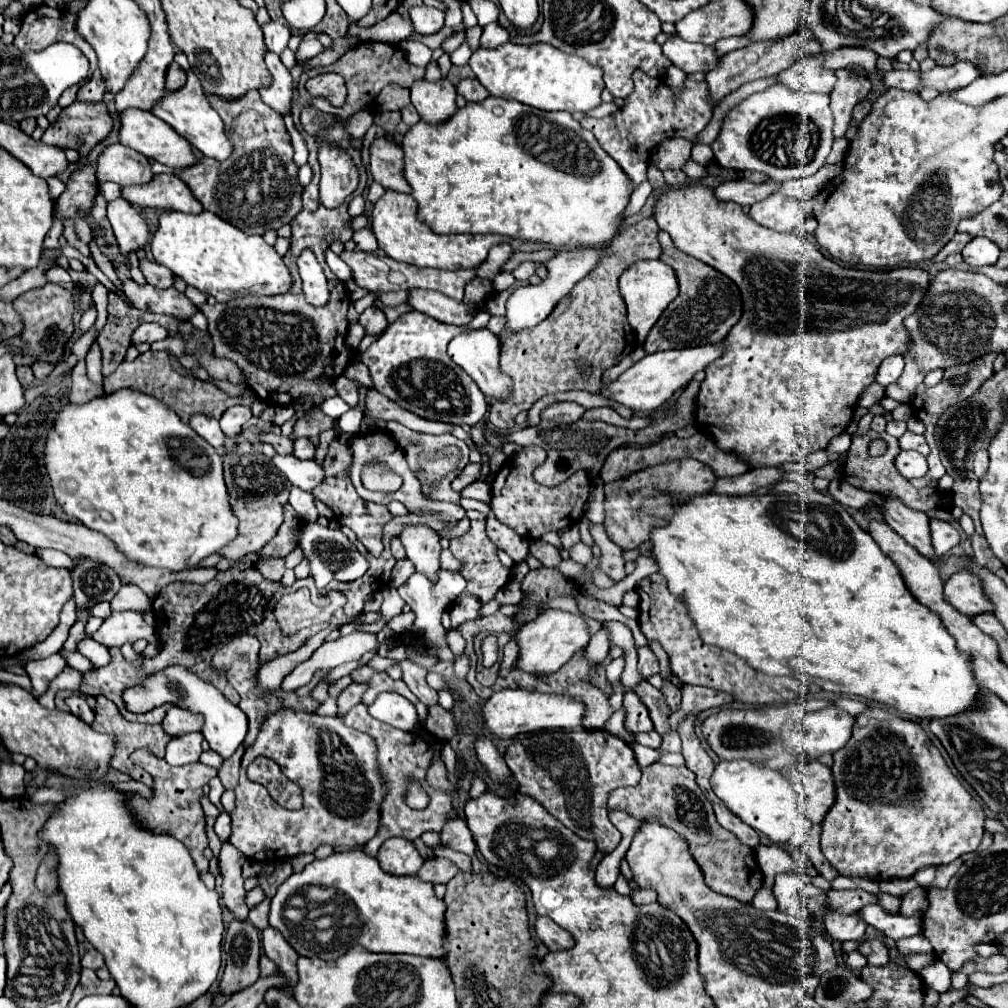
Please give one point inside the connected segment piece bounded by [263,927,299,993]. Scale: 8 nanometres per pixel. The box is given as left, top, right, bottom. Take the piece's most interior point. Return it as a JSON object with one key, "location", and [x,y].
{"location":[276,948]}

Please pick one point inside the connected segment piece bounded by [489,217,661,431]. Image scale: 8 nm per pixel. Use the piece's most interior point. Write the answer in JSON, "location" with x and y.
{"location":[590,324]}

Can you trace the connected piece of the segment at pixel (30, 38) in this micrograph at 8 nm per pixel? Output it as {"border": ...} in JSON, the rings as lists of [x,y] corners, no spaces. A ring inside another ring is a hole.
{"border":[[[37,5],[27,9],[21,21],[21,31],[15,35],[13,44],[20,51],[41,51],[57,41],[73,43],[89,59],[91,67],[97,67],[93,47],[75,31],[77,15],[67,9],[53,9]]]}

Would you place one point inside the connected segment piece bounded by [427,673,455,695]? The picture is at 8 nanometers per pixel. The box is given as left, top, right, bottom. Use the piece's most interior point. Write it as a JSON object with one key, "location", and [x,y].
{"location":[436,681]}

